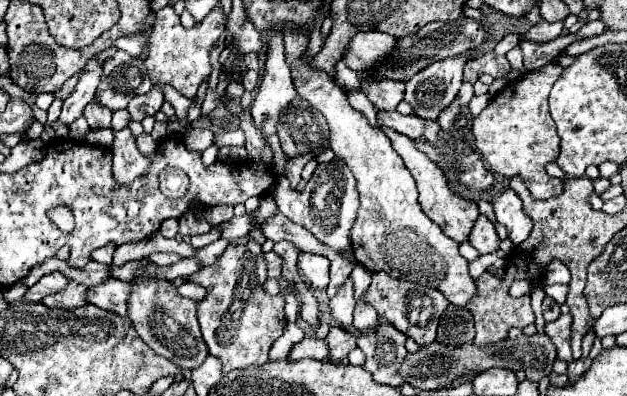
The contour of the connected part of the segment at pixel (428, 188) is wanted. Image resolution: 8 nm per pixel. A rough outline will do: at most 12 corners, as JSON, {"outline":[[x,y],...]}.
{"outline":[[380,129],[416,179],[422,211],[456,243],[470,235],[476,203],[450,189],[414,139]]}

